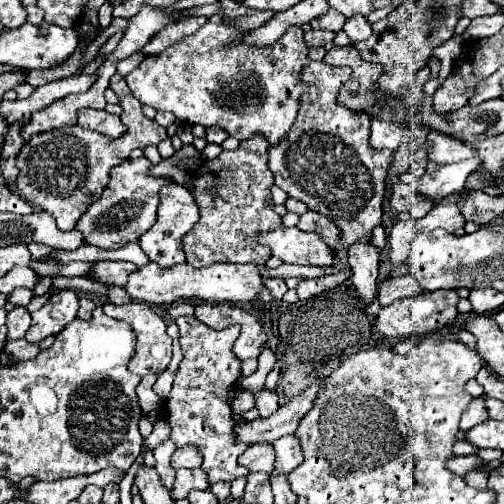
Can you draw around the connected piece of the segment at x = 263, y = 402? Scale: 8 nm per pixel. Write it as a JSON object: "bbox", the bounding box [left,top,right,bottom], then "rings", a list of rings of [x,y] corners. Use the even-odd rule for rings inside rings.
{"bbox":[256,392,278,418],"rings":[[[258,392],[256,394],[256,408],[260,412],[260,418],[270,416],[278,408],[278,396],[276,392]]]}

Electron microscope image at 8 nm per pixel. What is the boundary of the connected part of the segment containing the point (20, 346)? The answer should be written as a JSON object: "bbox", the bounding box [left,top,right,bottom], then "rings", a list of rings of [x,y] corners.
{"bbox":[4,338,40,360],"rings":[[[22,338],[22,340],[6,342],[4,352],[10,352],[16,360],[30,360],[30,358],[34,358],[34,356],[40,352],[40,348],[38,348],[38,344],[26,342],[26,340]]]}

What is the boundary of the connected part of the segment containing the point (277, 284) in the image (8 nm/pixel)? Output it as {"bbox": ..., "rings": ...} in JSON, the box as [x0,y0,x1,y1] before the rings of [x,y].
{"bbox":[264,278,286,300],"rings":[[[268,278],[264,282],[264,286],[270,290],[270,294],[274,296],[274,300],[282,300],[282,296],[286,294],[286,280],[284,278]]]}

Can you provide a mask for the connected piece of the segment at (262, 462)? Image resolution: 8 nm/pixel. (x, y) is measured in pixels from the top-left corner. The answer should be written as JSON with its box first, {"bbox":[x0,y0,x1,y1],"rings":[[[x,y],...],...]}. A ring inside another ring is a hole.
{"bbox":[240,444,274,474],"rings":[[[252,444],[242,456],[240,464],[246,466],[252,474],[254,472],[266,472],[270,474],[274,470],[274,448],[272,444]]]}

